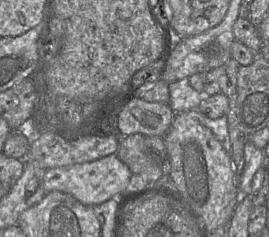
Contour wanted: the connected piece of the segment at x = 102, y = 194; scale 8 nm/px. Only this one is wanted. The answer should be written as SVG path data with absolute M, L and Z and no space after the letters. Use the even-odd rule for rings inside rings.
M110 154L91 162L50 168L46 170L43 177L43 187L45 194L60 191L70 194L83 205L95 206L111 198L116 198L118 201L119 195L128 185L130 176L131 172L128 167L116 154Z

